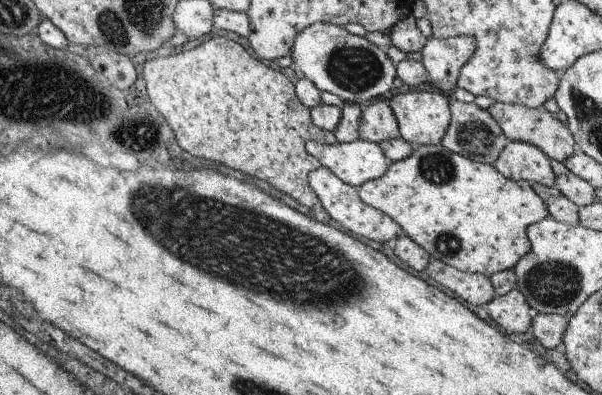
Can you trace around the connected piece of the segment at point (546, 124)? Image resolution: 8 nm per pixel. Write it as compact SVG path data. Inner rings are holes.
M497 102L491 105L488 111L509 140L523 141L535 145L552 160L564 162L577 151L572 132L555 118L555 115L548 112L544 106L531 108L522 104Z

